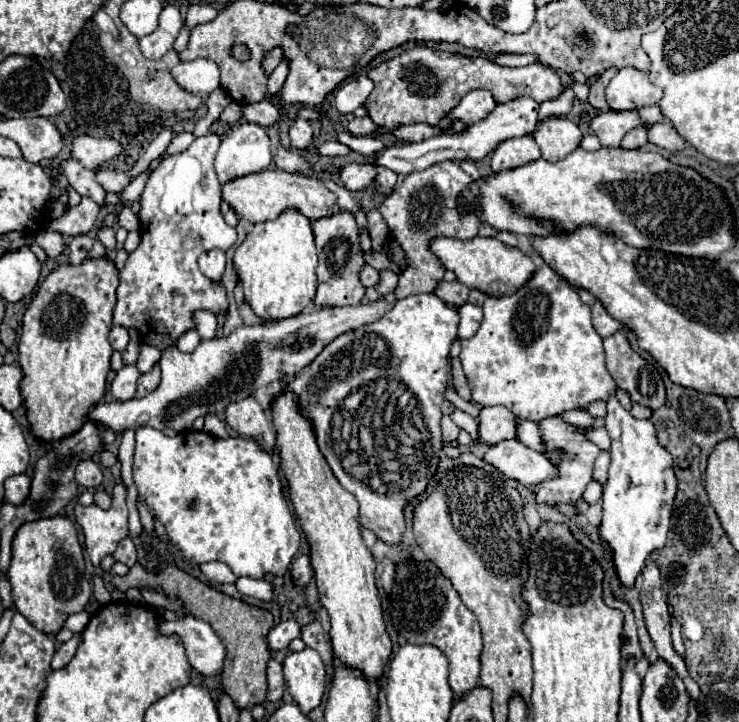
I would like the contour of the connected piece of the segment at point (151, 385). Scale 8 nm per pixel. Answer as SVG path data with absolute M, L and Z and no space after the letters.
M154 366L150 372L142 374L138 380L138 390L136 390L136 398L144 398L146 394L150 394L152 390L156 390L160 384L160 368Z

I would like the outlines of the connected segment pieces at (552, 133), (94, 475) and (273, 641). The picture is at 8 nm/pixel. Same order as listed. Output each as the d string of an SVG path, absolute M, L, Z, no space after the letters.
M550 118L542 122L534 140L540 146L544 160L558 162L580 146L582 130L568 118Z
M82 460L76 466L76 482L84 488L96 488L102 482L102 470L94 460Z
M284 620L270 630L268 646L270 650L284 650L298 636L300 636L300 624L296 620Z

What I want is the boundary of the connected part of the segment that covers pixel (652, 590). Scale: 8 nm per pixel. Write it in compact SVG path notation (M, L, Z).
M654 562L646 564L646 568L642 572L640 604L642 604L642 612L644 612L644 622L646 622L648 634L654 642L656 652L660 654L660 658L664 658L678 672L678 676L686 684L686 690L690 692L690 696L698 702L700 700L700 688L692 680L692 676L688 674L684 658L672 646L672 638L670 638L670 620L672 620L672 616L668 612L666 592L662 590L660 570Z

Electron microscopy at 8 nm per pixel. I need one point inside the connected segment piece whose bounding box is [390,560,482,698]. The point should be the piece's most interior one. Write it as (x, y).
(426, 609)

